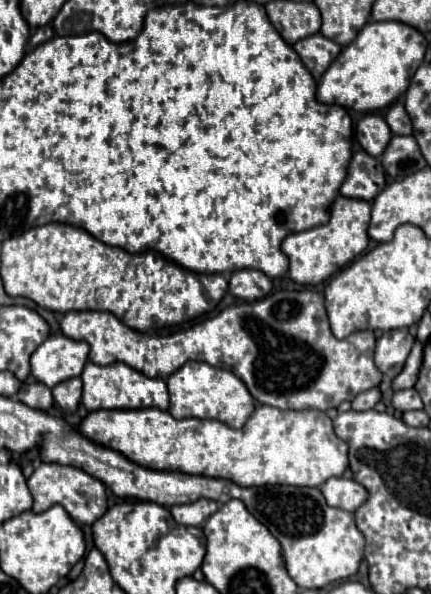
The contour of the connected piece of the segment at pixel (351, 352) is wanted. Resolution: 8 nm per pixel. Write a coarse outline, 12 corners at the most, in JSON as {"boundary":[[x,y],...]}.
{"boundary":[[281,290],[171,332],[69,312],[101,366],[229,368],[281,410],[379,386],[375,334],[331,334],[325,298]]}

